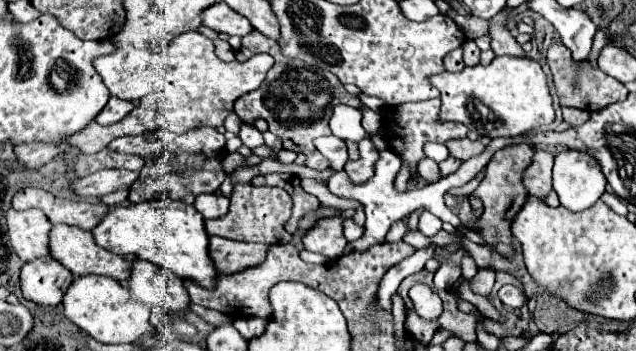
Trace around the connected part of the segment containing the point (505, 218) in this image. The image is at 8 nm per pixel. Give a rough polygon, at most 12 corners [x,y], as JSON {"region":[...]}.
{"region":[[525,143],[499,149],[473,191],[485,213],[477,227],[511,257],[509,225],[527,201]]}

